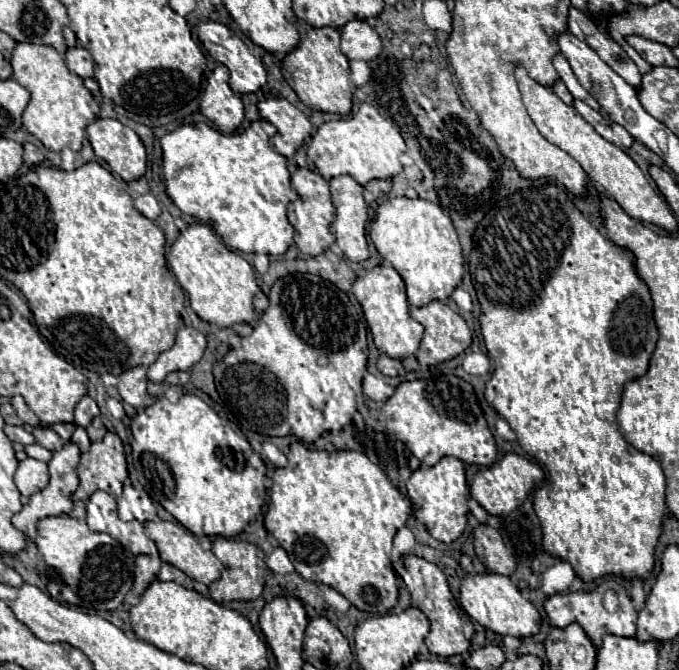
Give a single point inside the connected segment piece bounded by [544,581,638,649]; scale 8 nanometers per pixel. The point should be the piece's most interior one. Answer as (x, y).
(618, 618)

